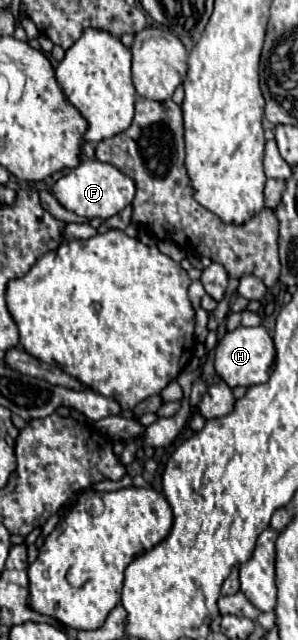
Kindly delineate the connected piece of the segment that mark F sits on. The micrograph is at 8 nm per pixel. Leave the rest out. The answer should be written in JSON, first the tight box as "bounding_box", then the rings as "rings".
{"bounding_box":[51,159,135,219],"rings":[[[83,159],[75,169],[71,169],[71,173],[67,173],[65,177],[61,177],[51,193],[57,197],[57,201],[83,217],[101,217],[101,219],[109,219],[113,215],[117,215],[123,207],[127,207],[133,197],[135,197],[135,181],[131,177],[127,177],[123,171],[119,171],[117,167],[109,165],[109,163],[101,163],[101,161],[93,161],[93,159]]]}

